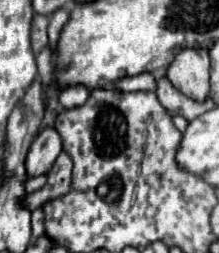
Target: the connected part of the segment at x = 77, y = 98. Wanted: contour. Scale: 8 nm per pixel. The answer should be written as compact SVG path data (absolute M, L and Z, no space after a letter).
M76 85L76 87L68 87L68 89L62 89L58 93L58 99L60 103L66 107L66 109L72 109L72 107L78 107L78 105L84 105L86 99L88 99L88 89L82 87L82 85Z

